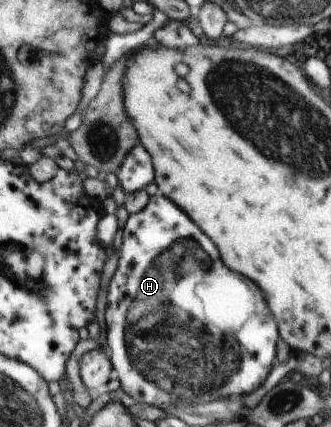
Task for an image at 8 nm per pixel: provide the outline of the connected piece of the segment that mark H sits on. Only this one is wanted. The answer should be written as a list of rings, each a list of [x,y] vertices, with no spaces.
[[[159,193],[151,194],[143,209],[131,213],[122,229],[122,244],[118,253],[117,267],[107,286],[105,321],[106,343],[111,352],[109,358],[112,372],[117,375],[116,379],[120,382],[121,389],[135,402],[143,402],[143,404],[156,407],[162,404],[195,404],[215,402],[217,399],[224,398],[240,400],[247,398],[247,394],[253,392],[265,380],[265,376],[273,364],[273,358],[275,358],[273,350],[275,350],[277,338],[280,337],[277,336],[274,315],[267,310],[261,290],[251,280],[225,268],[219,260],[215,244],[181,212],[180,207]]]

